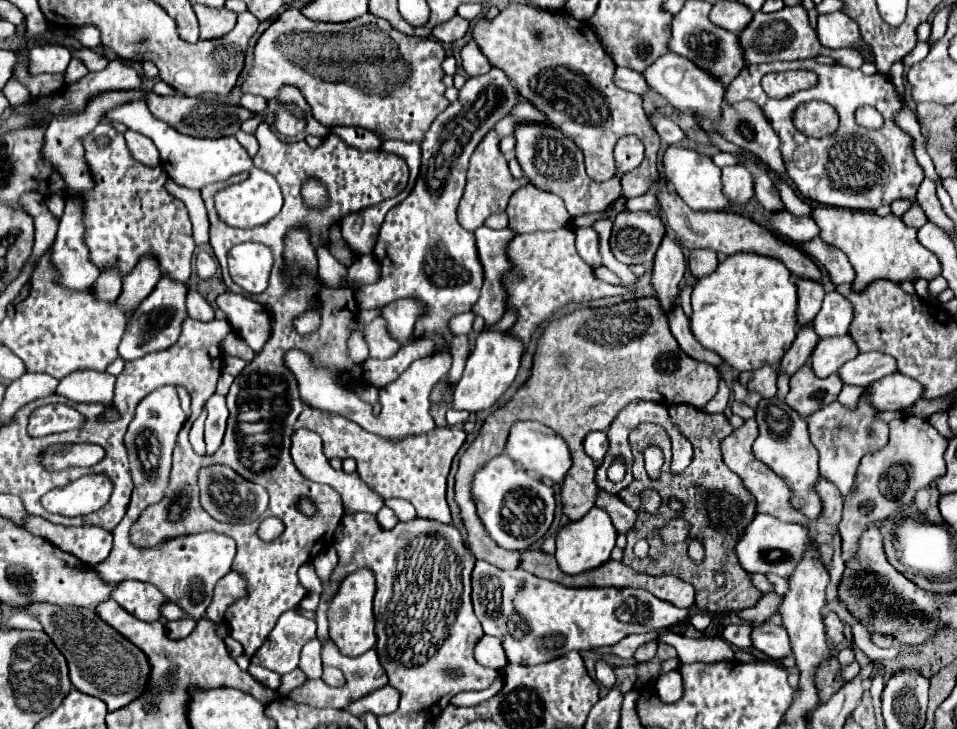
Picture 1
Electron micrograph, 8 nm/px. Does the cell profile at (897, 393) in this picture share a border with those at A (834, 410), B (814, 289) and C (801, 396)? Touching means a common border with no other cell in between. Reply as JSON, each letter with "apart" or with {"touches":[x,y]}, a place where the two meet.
{"A":{"touches":[871,401]},"B":"apart","C":"apart"}

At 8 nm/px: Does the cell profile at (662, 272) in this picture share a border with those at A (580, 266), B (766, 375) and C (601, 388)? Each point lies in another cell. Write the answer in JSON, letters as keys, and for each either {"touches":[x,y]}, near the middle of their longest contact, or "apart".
{"A":"apart","B":"apart","C":{"touches":[661,305]}}

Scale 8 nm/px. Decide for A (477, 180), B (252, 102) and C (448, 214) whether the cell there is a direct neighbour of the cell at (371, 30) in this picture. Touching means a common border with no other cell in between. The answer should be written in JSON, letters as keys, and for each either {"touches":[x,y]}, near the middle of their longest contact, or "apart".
{"A":"apart","B":{"touches":[256,94]},"C":{"touches":[433,120]}}

